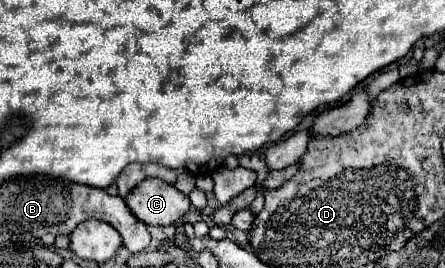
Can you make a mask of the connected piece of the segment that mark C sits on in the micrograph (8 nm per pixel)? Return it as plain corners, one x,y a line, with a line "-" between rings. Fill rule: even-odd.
143,179
127,197
129,211
145,225
165,227
177,223
189,209
189,197
161,179

